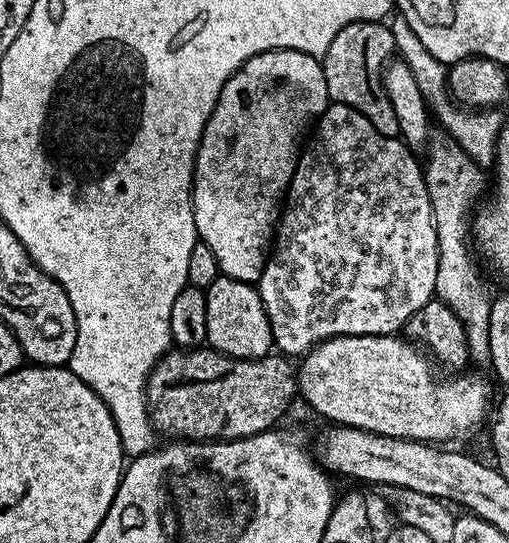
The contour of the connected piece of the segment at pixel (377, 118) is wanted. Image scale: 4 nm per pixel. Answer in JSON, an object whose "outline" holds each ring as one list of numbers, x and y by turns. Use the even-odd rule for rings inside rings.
{"outline":[[357,21,344,27,344,31,332,39,325,57,321,58,324,83,328,83,331,102,360,111,360,115,364,115,364,119,368,119,368,123,372,123,372,127,376,127,376,131,385,137,398,137,396,111,392,111,392,103,388,103,382,82,382,71,390,64,395,53,393,31,389,24]]}

